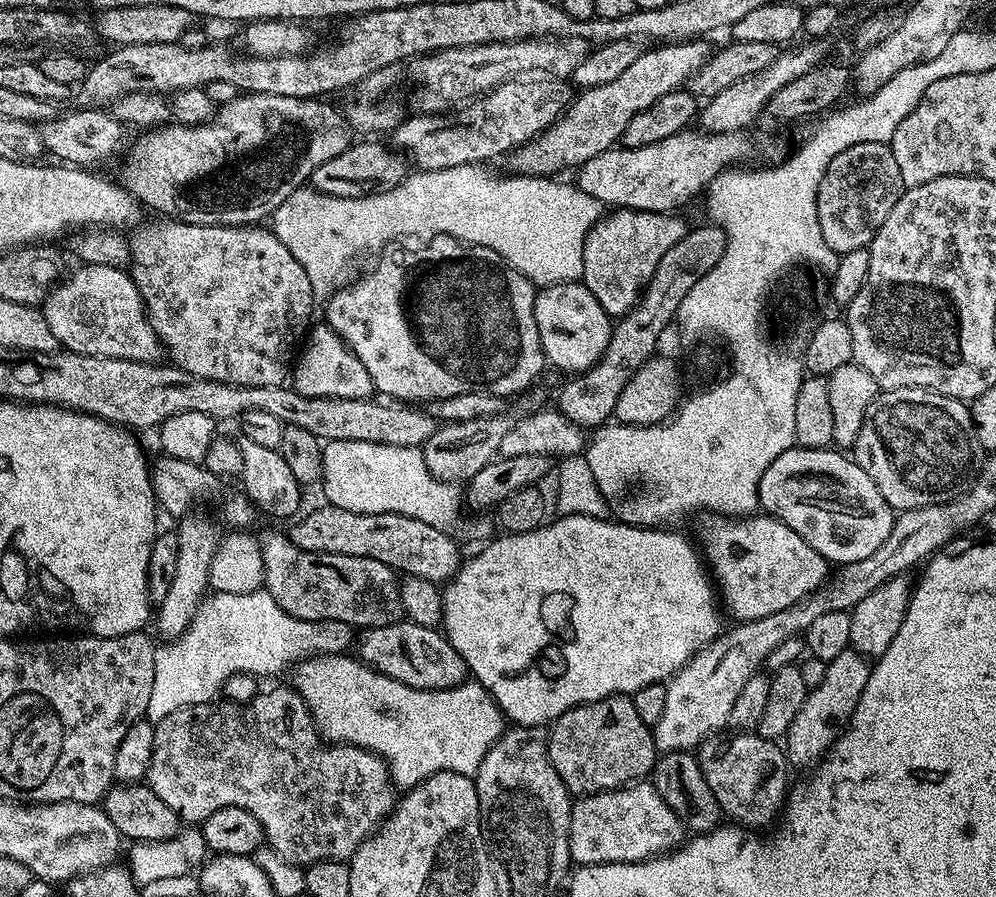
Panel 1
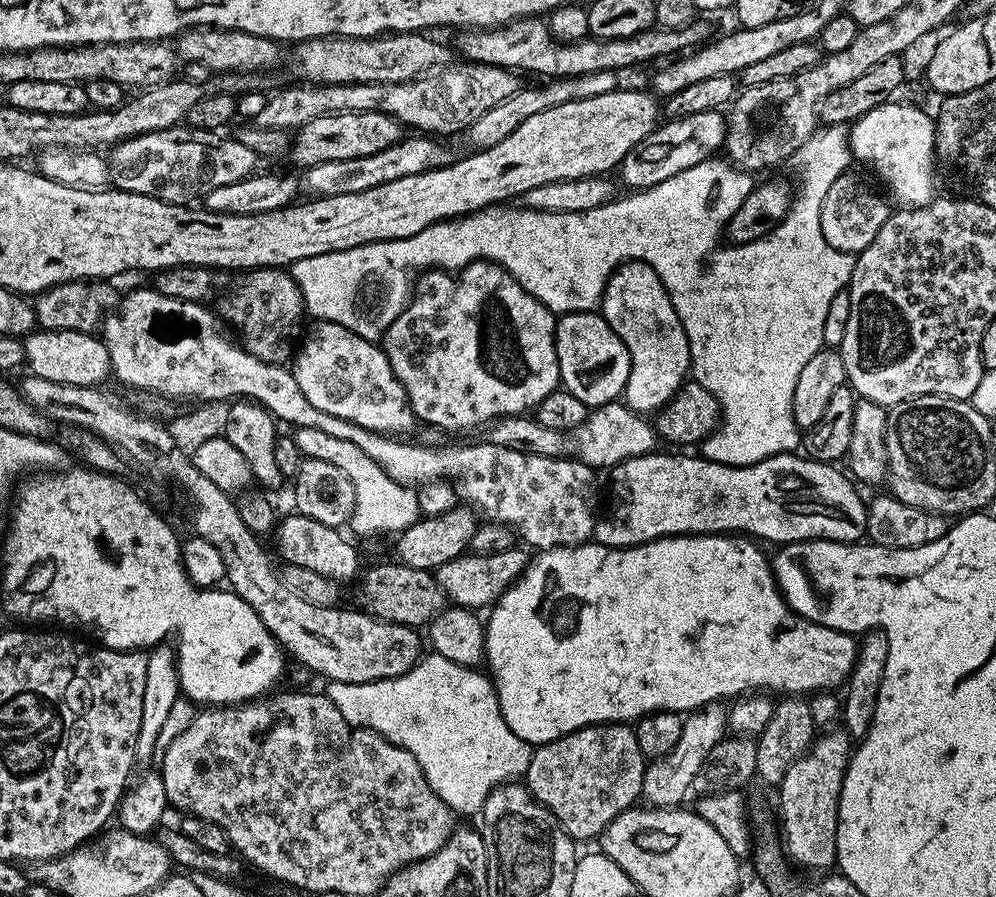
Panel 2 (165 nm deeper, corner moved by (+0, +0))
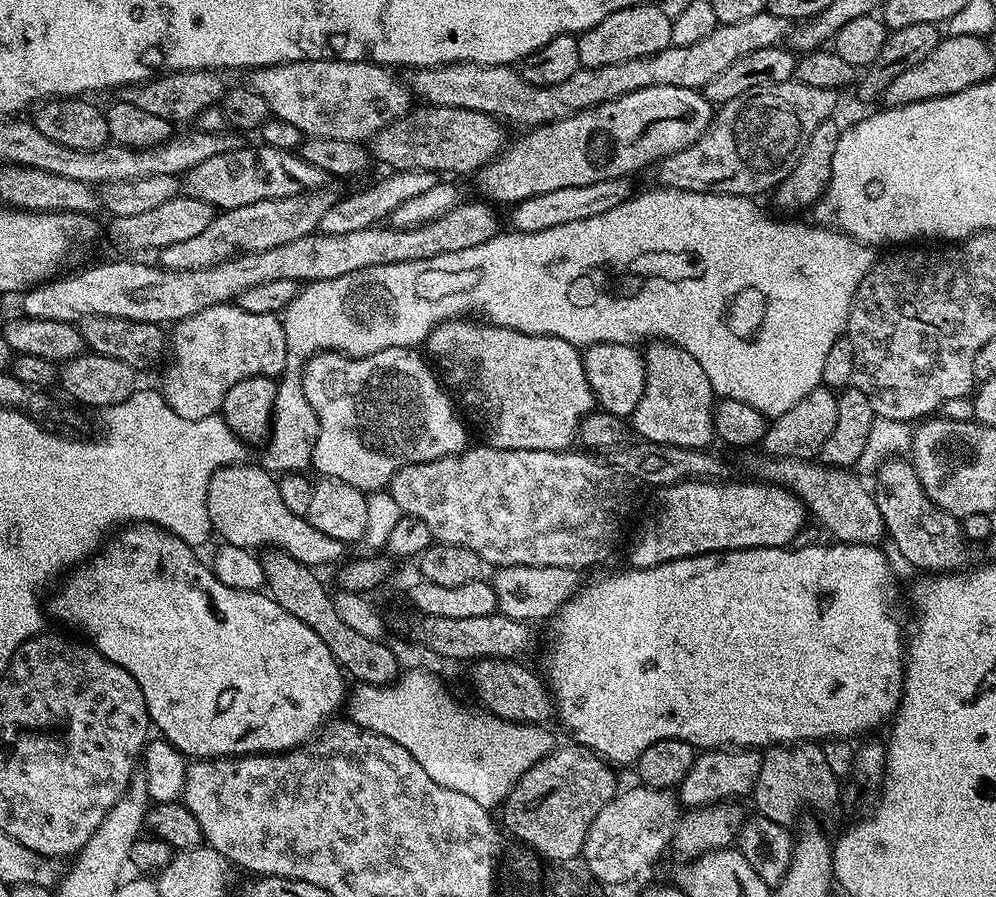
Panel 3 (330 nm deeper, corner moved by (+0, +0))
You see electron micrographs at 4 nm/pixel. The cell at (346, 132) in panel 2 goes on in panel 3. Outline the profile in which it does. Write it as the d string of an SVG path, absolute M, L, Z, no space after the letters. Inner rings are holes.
M416 106L402 118L378 130L370 141L373 161L400 171L479 173L506 147L505 125L495 116L450 106Z

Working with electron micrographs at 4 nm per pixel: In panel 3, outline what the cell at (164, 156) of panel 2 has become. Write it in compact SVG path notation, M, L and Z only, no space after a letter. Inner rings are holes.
M267 142L261 145L261 148L241 146L233 152L206 158L206 162L194 166L183 177L183 191L206 201L217 210L227 210L250 206L270 198L290 198L294 194L315 192L327 185L324 183L329 183L327 172L318 170L318 166L310 166L295 151L278 148Z

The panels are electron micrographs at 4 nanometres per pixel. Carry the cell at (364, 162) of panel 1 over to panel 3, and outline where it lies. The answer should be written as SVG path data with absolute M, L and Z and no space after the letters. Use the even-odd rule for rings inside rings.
M177 194L166 202L162 202L162 206L154 206L154 210L146 210L142 214L134 214L134 218L126 218L125 216L112 216L108 224L108 248L120 258L128 258L132 252L152 252L170 246L174 242L186 242L186 238L195 238L197 234L202 234L202 230L206 230L206 226L210 226L210 222L215 218L217 209L206 201L198 199L196 196L189 194Z

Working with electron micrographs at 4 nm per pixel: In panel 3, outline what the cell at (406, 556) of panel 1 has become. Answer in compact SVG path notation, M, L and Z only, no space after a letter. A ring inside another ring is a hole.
M506 566L496 568L490 583L496 595L499 615L525 622L532 620L551 621L560 607L576 595L582 587L581 573L575 568L562 566Z

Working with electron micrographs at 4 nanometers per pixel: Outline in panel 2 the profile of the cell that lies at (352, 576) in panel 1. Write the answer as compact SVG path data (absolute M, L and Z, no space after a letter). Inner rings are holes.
M392 562L392 564L376 564L368 573L366 572L358 580L359 607L378 617L379 620L389 620L395 624L404 624L408 628L419 629L421 626L431 624L434 617L446 607L444 592L431 571Z

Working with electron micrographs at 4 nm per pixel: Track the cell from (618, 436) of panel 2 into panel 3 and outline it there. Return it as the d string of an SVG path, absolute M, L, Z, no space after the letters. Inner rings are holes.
M756 450L743 453L744 468L749 477L762 482L779 484L804 501L805 509L816 515L816 520L829 532L833 541L841 544L874 544L879 545L886 536L882 514L876 505L875 495L859 480L855 471L846 468L829 468L826 464L811 460L778 458L761 454Z

